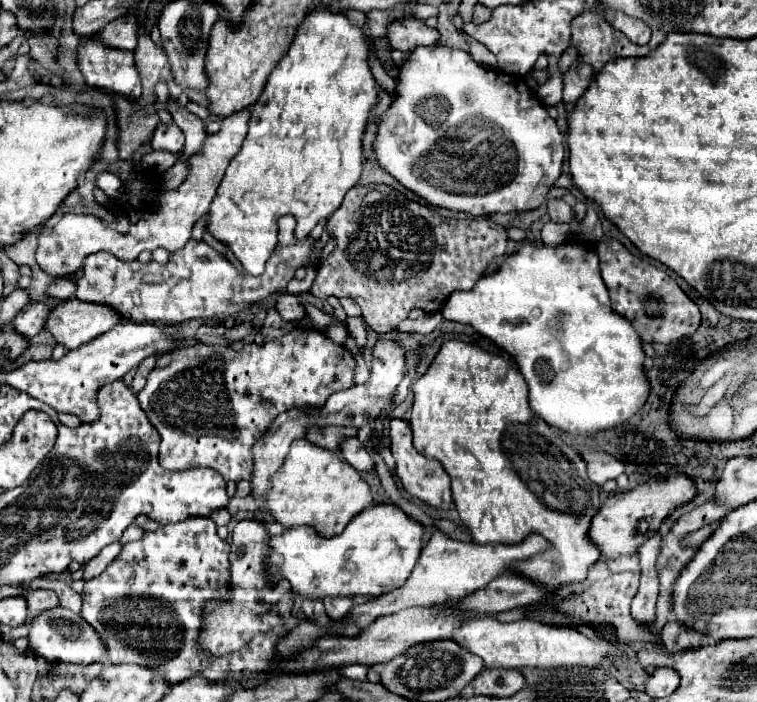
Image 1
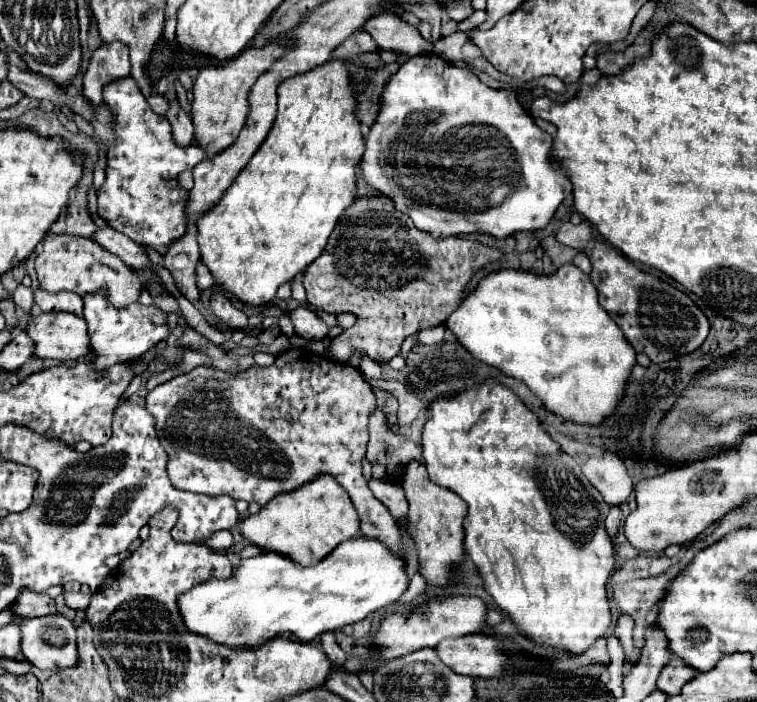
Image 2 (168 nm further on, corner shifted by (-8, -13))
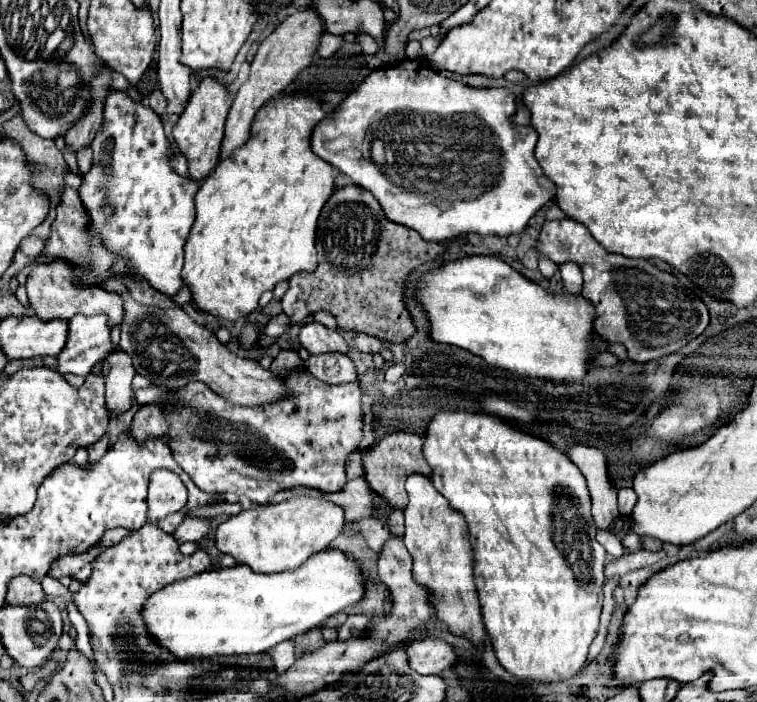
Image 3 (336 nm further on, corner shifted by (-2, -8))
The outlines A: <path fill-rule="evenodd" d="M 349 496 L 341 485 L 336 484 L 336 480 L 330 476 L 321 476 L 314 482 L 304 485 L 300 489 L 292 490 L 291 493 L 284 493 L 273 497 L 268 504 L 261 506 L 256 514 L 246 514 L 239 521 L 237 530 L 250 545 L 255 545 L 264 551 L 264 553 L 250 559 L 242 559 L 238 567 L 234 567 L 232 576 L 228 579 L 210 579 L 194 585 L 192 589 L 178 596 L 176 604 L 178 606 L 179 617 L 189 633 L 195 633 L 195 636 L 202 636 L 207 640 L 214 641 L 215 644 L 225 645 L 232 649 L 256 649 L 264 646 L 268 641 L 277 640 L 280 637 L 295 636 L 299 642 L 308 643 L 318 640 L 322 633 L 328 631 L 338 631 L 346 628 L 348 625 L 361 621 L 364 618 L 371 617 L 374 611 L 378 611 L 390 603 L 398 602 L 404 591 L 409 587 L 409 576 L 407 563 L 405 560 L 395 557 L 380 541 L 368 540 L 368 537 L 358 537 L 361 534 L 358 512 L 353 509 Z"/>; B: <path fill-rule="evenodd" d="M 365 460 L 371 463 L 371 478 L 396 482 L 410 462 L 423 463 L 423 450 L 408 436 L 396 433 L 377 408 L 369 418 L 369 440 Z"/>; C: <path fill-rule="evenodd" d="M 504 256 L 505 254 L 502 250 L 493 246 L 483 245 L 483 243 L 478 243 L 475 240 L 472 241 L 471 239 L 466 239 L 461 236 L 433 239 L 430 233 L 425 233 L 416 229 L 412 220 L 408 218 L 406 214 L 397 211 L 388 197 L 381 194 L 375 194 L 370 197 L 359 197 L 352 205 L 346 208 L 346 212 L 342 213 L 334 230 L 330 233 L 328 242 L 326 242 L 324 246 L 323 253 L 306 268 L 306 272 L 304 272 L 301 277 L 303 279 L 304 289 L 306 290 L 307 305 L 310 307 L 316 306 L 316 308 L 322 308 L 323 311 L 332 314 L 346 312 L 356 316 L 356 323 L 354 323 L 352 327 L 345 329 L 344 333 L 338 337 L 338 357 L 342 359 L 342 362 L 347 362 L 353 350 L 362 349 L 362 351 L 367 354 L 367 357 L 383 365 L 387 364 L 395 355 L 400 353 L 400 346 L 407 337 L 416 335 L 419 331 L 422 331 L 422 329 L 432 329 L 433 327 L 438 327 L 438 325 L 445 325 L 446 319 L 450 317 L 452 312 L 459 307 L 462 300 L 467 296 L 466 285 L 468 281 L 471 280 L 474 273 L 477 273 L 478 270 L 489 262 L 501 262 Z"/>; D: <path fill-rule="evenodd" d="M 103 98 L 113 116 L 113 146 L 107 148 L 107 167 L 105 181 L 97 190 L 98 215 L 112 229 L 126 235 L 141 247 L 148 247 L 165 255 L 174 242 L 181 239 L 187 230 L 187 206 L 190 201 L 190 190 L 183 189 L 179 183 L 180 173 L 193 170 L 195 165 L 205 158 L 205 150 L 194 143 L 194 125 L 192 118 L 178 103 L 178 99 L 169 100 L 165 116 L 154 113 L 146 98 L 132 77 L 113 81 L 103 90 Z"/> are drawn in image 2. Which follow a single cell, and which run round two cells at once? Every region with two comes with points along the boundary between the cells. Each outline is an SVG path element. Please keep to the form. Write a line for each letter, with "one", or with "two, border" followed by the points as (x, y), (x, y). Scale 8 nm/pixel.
A: two, border (357, 537), (342, 540), (328, 554), (310, 566), (303, 566), (277, 552), (264, 553)
B: one
C: one
D: two, border (165, 115), (172, 130), (173, 140), (179, 146), (188, 148), (193, 142)

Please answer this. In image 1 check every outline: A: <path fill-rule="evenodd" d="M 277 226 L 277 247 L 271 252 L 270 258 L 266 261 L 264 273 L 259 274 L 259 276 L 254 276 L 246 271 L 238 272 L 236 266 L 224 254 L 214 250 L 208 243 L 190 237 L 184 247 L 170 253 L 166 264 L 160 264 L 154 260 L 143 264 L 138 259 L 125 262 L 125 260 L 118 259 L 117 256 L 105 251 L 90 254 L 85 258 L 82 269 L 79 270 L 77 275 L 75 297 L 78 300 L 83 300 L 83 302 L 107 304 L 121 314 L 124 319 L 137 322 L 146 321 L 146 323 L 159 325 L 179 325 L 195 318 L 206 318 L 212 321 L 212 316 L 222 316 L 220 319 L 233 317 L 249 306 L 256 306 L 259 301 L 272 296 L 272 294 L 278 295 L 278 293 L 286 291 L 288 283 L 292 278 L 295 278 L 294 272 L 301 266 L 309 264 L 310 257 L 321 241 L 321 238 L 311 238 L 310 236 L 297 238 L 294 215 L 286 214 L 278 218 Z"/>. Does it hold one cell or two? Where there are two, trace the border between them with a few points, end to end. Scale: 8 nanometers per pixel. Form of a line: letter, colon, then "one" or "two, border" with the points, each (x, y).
A: one

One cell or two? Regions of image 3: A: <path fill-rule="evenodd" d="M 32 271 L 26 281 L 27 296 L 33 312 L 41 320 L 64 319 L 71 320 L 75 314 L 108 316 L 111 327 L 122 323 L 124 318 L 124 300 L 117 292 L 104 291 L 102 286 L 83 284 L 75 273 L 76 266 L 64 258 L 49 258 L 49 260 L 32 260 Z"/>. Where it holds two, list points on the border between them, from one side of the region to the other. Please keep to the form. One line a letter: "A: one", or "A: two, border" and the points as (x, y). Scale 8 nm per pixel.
A: one

